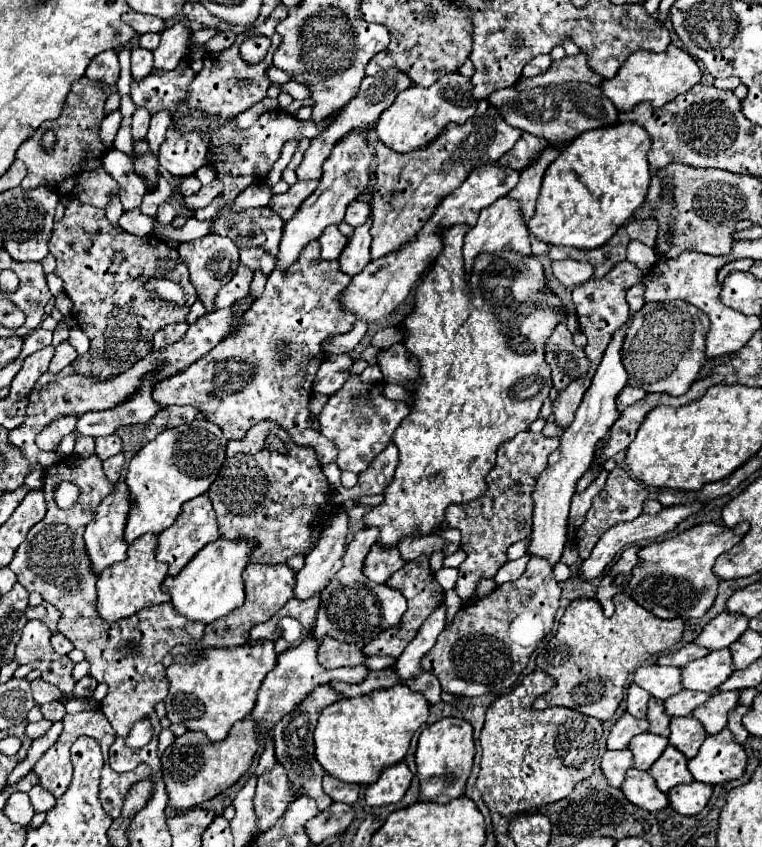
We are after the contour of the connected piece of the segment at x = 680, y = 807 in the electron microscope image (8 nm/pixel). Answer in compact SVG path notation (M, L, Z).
M693 781L689 785L679 785L679 787L671 789L667 795L669 795L669 805L677 813L697 815L711 799L711 793L713 793L713 785Z

